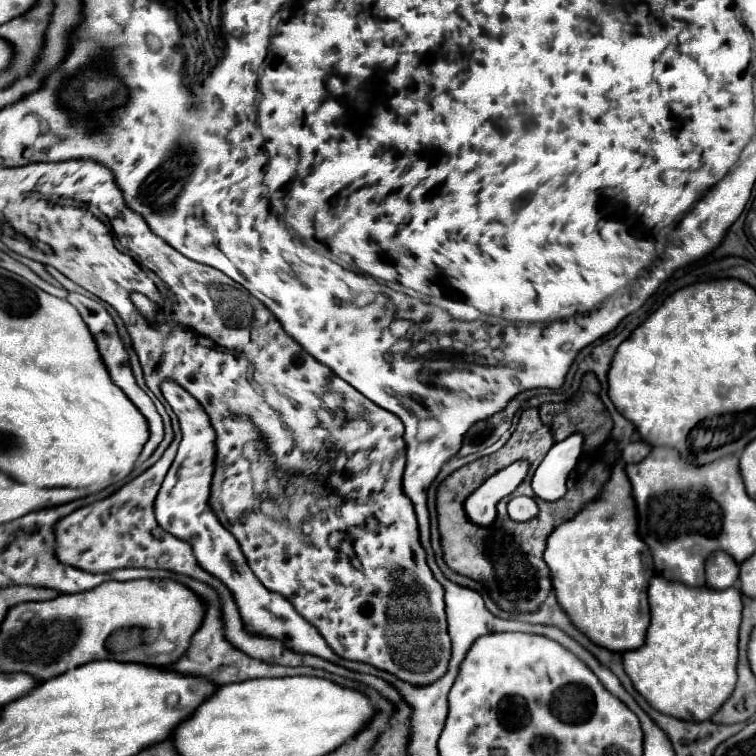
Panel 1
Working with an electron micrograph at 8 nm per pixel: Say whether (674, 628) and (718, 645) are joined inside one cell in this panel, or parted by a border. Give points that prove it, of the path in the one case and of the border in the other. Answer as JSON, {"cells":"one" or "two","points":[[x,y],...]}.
{"cells":"one","points":[[710,641]]}

